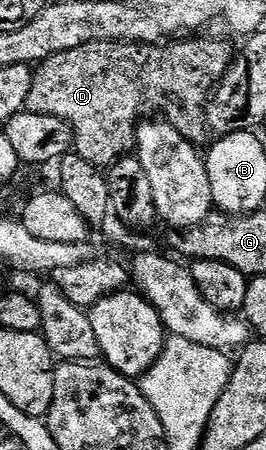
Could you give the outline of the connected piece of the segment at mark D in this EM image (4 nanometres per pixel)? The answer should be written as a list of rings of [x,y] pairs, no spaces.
[[[190,36],[169,44],[93,42],[72,48],[72,52],[60,52],[34,70],[26,110],[66,121],[73,130],[73,153],[99,168],[109,168],[117,158],[129,155],[135,149],[136,131],[140,120],[147,117],[149,106],[159,106],[166,113],[163,114],[165,121],[172,123],[184,137],[199,140],[208,134],[204,113],[207,99],[232,63],[228,43],[202,37],[206,36]]]

